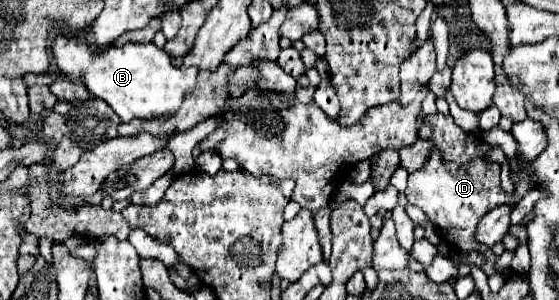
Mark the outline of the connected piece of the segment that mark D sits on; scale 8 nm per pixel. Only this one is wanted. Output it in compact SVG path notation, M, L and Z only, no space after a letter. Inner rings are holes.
M426 115L424 123L432 125L432 135L430 141L436 145L432 149L432 157L420 167L418 171L408 175L408 187L406 187L406 197L412 205L420 207L428 221L432 221L446 245L458 251L482 251L486 255L482 271L486 275L494 275L494 263L498 257L492 255L492 251L480 243L474 241L474 231L476 223L486 215L486 211L500 207L500 205L511 205L514 207L521 198L536 189L536 181L532 178L532 173L520 163L520 173L511 174L514 183L514 194L508 195L500 187L501 165L494 161L484 159L490 151L490 147L478 137L464 133L452 119L452 115Z

